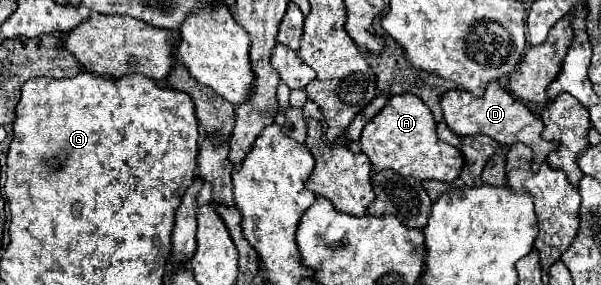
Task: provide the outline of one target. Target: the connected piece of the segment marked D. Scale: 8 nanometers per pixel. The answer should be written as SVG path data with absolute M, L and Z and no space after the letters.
M491 82L481 98L477 98L465 90L449 90L441 98L441 108L443 108L447 126L455 134L459 134L459 136L485 134L485 136L497 140L499 144L509 144L509 146L515 142L523 142L525 146L529 146L533 150L533 158L535 158L537 166L541 162L545 162L547 154L553 150L553 144L541 138L543 122L539 118L535 118L533 112L523 102L519 102L513 94L509 94L505 88L501 88L499 82Z

